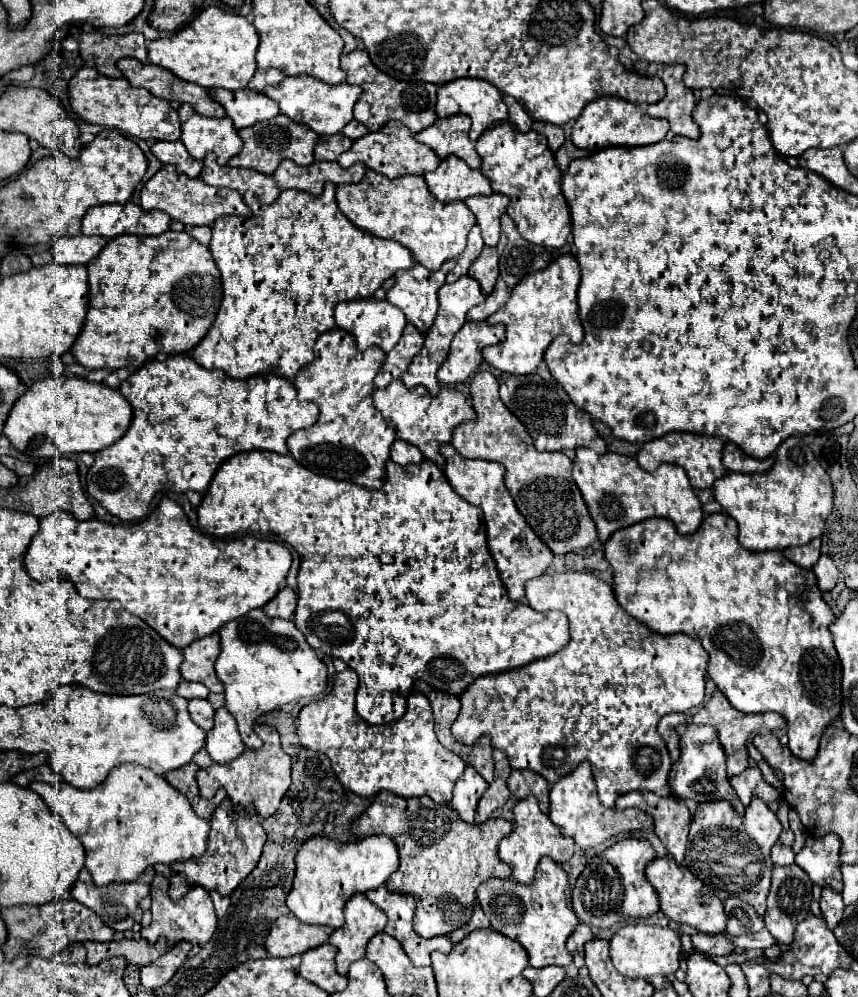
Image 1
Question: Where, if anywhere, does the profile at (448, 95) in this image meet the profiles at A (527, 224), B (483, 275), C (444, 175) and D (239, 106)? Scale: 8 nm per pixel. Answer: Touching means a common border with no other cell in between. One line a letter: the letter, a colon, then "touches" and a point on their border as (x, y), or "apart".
A: touches (489, 127)
B: apart
C: apart
D: apart

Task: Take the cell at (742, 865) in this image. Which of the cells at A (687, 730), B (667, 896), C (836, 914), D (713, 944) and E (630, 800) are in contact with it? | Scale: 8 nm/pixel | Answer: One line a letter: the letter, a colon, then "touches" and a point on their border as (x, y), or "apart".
A: touches (714, 800)
B: touches (704, 883)
C: apart
D: apart
E: touches (687, 839)

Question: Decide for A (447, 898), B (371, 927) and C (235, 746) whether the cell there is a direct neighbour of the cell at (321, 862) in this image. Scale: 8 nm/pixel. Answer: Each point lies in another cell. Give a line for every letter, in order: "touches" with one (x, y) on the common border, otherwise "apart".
A: touches (396, 847)
B: touches (344, 906)
C: apart

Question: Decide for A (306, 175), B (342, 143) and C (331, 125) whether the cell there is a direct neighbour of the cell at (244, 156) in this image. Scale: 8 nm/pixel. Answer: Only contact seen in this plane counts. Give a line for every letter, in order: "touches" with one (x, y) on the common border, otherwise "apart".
A: touches (293, 162)
B: touches (314, 149)
C: touches (300, 123)

